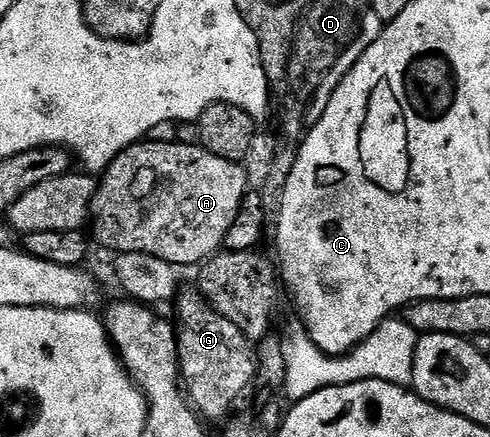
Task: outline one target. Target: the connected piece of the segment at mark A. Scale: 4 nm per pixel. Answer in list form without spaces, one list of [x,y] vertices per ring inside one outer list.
[[[153,139],[132,144],[104,169],[102,176],[105,177],[100,177],[93,199],[92,239],[110,248],[113,254],[155,254],[155,258],[163,258],[163,262],[200,266],[222,251],[227,230],[231,230],[231,222],[235,222],[235,214],[239,214],[239,206],[250,187],[249,180],[238,161],[219,158],[219,154],[211,154],[200,143],[168,144],[165,140]]]

